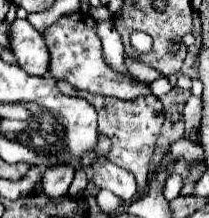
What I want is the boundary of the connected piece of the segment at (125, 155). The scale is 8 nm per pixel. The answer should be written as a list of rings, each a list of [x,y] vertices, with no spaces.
[[[57,81],[57,87],[63,95],[83,97],[93,107],[99,109],[99,133],[107,135],[111,139],[111,151],[107,153],[107,159],[111,163],[131,171],[137,179],[139,193],[143,193],[145,183],[147,183],[147,173],[149,173],[149,167],[151,167],[151,157],[153,157],[153,151],[157,147],[157,139],[159,139],[159,133],[161,133],[161,127],[163,127],[163,121],[165,121],[161,101],[153,95],[139,97],[135,101],[121,101],[121,99],[115,99],[115,97],[101,97],[101,95],[93,95],[93,93],[87,93],[87,91],[79,91],[67,81]]]

